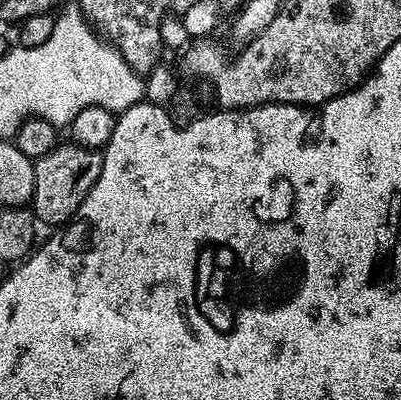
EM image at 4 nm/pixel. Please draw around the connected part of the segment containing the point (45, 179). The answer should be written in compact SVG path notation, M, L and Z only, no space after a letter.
M57 143L46 155L34 161L34 191L30 208L37 220L48 225L64 225L75 218L80 204L102 171L103 156L99 152L73 143Z

